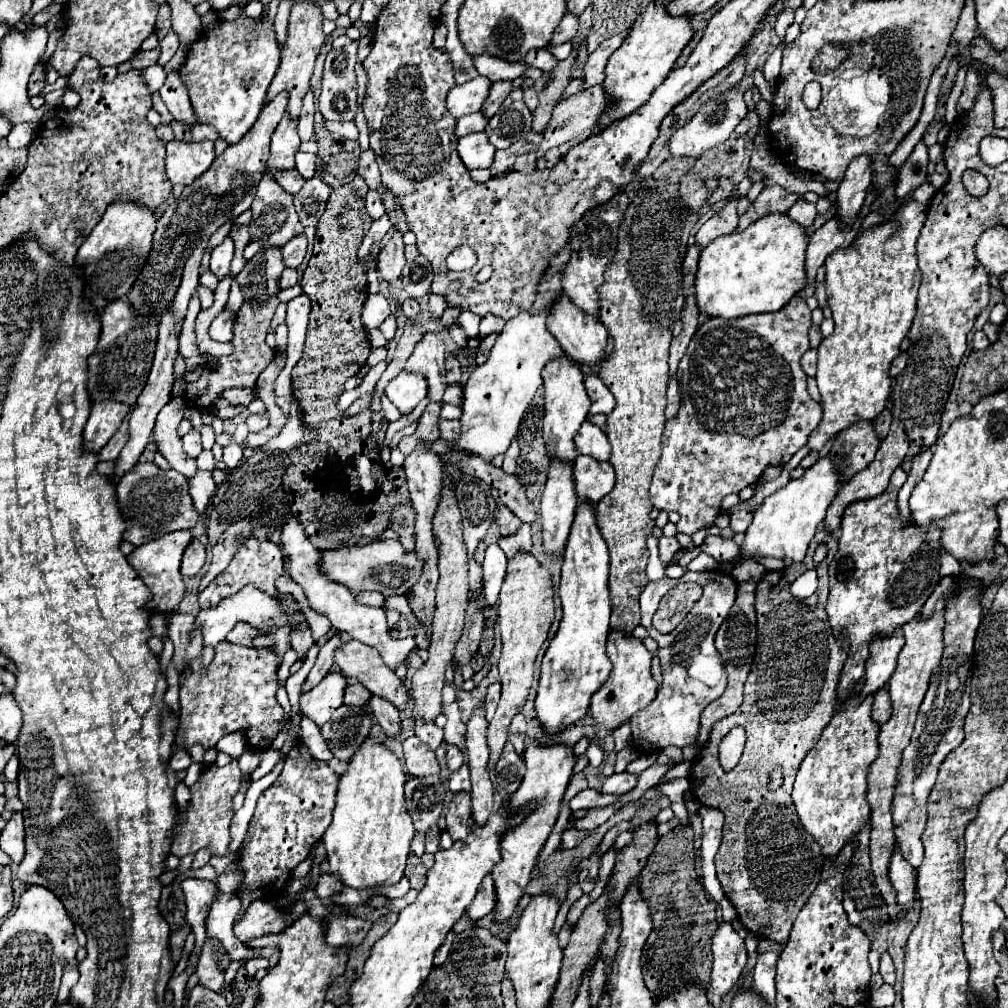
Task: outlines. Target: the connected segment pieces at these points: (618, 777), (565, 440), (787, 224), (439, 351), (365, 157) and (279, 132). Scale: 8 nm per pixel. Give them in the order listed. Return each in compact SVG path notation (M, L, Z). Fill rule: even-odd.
M614 773L610 777L606 777L600 793L628 793L636 787L636 775L630 775L630 773Z
M560 357L548 363L548 367L544 367L542 379L544 379L544 401L546 401L542 433L544 433L546 451L552 459L558 459L562 463L574 463L574 459L578 457L578 449L574 447L574 435L580 429L580 423L586 421L588 407L590 407L590 399L584 391L584 375L580 367Z
M784 213L760 217L744 231L718 237L700 251L694 295L700 313L708 317L736 319L752 313L772 313L784 307L806 281L804 251L808 237L804 229Z
M426 333L414 353L410 355L410 359L406 361L404 371L408 373L420 373L424 375L426 383L428 383L428 399L430 401L438 401L442 403L442 395L446 389L446 381L444 381L444 341L442 335L436 333Z
M370 149L360 155L358 173L364 177L364 181L366 181L366 185L370 189L378 189L380 187L380 171L378 171L378 165L376 165L376 155Z
M284 115L282 123L276 127L272 135L272 155L268 159L266 175L274 177L276 171L294 169L294 155L298 151L298 145L300 145L300 137L296 133L296 121Z

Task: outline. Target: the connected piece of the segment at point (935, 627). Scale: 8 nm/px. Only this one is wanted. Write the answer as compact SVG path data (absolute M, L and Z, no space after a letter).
M936 607L936 615L932 615L930 619L920 619L914 617L912 621L908 621L906 625L902 625L904 631L904 647L898 655L898 665L896 671L892 675L892 679L888 681L888 693L892 699L892 715L890 719L880 727L878 731L878 757L874 759L874 763L868 767L868 789L866 789L866 801L870 805L870 823L872 823L872 831L870 831L870 859L872 859L872 873L876 879L876 885L888 905L888 913L894 919L900 909L896 905L894 899L894 891L888 879L888 855L892 855L892 847L896 843L894 837L894 825L892 825L892 795L894 795L894 785L896 785L896 767L900 765L900 755L904 751L904 747L908 745L908 739L912 735L914 723L916 723L916 715L918 715L918 707L924 699L924 691L928 689L928 681L932 675L932 669L938 665L940 657L942 657L942 629L944 629L944 611L940 611L940 607Z

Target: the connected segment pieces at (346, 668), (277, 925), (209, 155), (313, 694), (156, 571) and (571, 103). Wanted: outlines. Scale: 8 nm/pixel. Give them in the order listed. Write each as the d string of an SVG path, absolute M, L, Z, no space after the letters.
M352 639L334 651L334 663L340 667L342 675L358 679L370 693L388 699L398 709L404 709L408 699L406 687L400 683L396 673L384 665L374 647Z
M254 901L246 907L246 913L240 921L234 923L234 935L240 941L248 941L252 937L262 937L268 933L280 933L286 927L284 915L272 903Z
M168 141L166 143L166 175L176 185L190 185L198 179L214 161L214 143L186 143Z
M328 673L308 695L300 697L300 715L322 727L328 723L332 711L342 705L344 689L346 679L340 673Z
M174 531L174 533L168 533L160 539L156 539L156 541L150 541L150 543L144 543L144 545L136 547L126 557L128 563L142 577L146 587L152 591L152 599L146 603L146 611L150 611L150 613L178 611L178 605L180 605L182 595L184 595L184 581L182 581L182 575L180 575L180 561L182 561L184 547L190 543L190 539L192 539L190 531Z
M600 85L588 87L576 95L560 99L543 131L544 139L536 157L542 157L550 147L558 147L566 141L576 139L584 131L592 131L606 103L608 101L604 99L604 89Z

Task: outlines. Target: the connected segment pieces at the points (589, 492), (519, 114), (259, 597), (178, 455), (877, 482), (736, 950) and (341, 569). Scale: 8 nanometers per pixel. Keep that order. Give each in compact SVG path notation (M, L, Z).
M580 455L574 463L574 481L578 499L598 503L614 487L614 469L608 461Z
M514 89L500 105L500 111L494 115L494 119L488 121L484 131L496 149L506 149L508 145L516 143L522 135L526 135L530 129L532 113L522 101L522 91Z
M252 585L240 589L236 595L224 599L218 607L202 609L196 615L196 623L198 623L198 629L202 633L204 647L216 647L218 643L222 643L226 639L228 631L240 621L250 623L250 625L260 627L260 629L274 629L278 625L292 625L292 619L288 619L288 615L286 615L284 601L282 599L272 599L270 595L264 595L260 589L256 589Z
M176 397L162 407L162 411L156 417L154 441L158 445L158 451L172 465L172 469L182 473L184 477L192 477L196 473L196 459L184 453L178 437L178 426L184 418L185 409L186 403L182 397Z
M894 419L894 421L892 421L892 427L890 427L890 433L886 435L886 439L882 441L880 449L876 451L874 461L872 461L866 469L862 469L862 471L858 471L854 477L850 477L850 479L840 487L840 491L838 491L836 497L834 497L834 501L830 503L830 507L828 507L828 511L826 511L826 519L824 519L824 523L822 523L822 527L824 527L826 533L836 533L836 531L840 529L842 513L844 513L844 509L846 509L850 503L862 501L862 499L872 499L872 497L876 497L876 495L880 495L880 493L886 491L888 481L890 481L890 475L892 475L892 471L902 463L902 459L906 457L908 447L910 447L910 443L908 443L908 437L904 435L904 425L902 425L898 419Z
M722 923L712 937L712 953L714 953L714 967L712 967L712 981L708 989L708 1001L718 1007L728 991L736 985L742 969L746 965L746 947L744 939L732 929L732 925Z
M384 539L370 545L354 545L342 549L320 551L320 575L330 581L342 583L348 591L380 591L388 595L404 595L420 577L420 561L416 553L406 553L398 539Z

